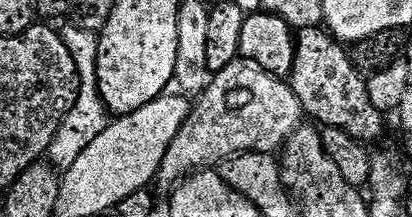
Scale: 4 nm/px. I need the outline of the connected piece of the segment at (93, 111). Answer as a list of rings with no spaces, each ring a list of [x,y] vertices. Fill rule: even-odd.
[[[73,26],[61,29],[62,41],[68,46],[68,54],[72,54],[72,62],[76,62],[80,90],[72,110],[64,118],[56,138],[50,144],[48,160],[55,169],[65,170],[76,162],[76,158],[88,149],[90,143],[100,137],[101,132],[108,125],[108,109],[102,101],[102,95],[98,89],[98,37],[99,33],[80,30]]]

